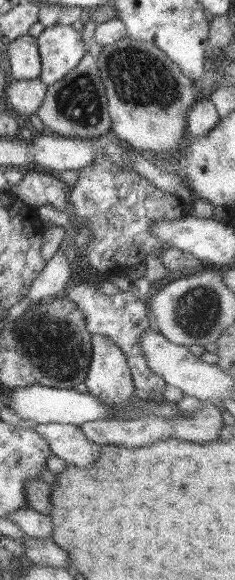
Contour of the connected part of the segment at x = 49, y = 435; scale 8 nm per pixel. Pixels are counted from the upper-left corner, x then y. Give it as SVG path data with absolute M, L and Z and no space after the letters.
M44 423L32 427L67 464L85 467L100 456L101 444L85 437L80 426Z

